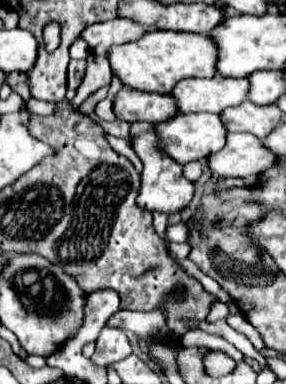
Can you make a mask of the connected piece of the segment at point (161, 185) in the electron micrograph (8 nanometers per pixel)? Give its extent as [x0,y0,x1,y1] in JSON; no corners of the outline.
[130,123,194,215]

